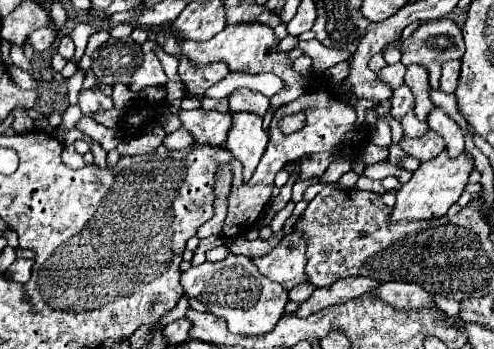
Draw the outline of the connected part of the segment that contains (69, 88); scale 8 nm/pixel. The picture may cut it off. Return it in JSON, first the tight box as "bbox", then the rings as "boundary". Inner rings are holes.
{"bbox":[61,68,85,105],"boundary":[[[78,68],[77,72],[66,79],[66,82],[61,87],[62,91],[67,94],[68,102],[70,105],[76,105],[78,103],[79,91],[82,89],[82,83],[85,77],[85,71]]]}

